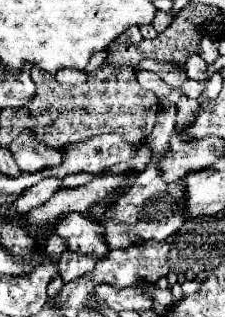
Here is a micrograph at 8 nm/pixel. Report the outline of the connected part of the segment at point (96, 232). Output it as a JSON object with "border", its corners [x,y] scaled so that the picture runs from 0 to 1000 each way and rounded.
{"border":[[[293,675],[249,713],[249,738],[293,757],[302,789],[320,795],[409,795],[436,814],[480,801],[480,776],[453,757],[453,719],[436,700],[364,688],[356,675]]]}

